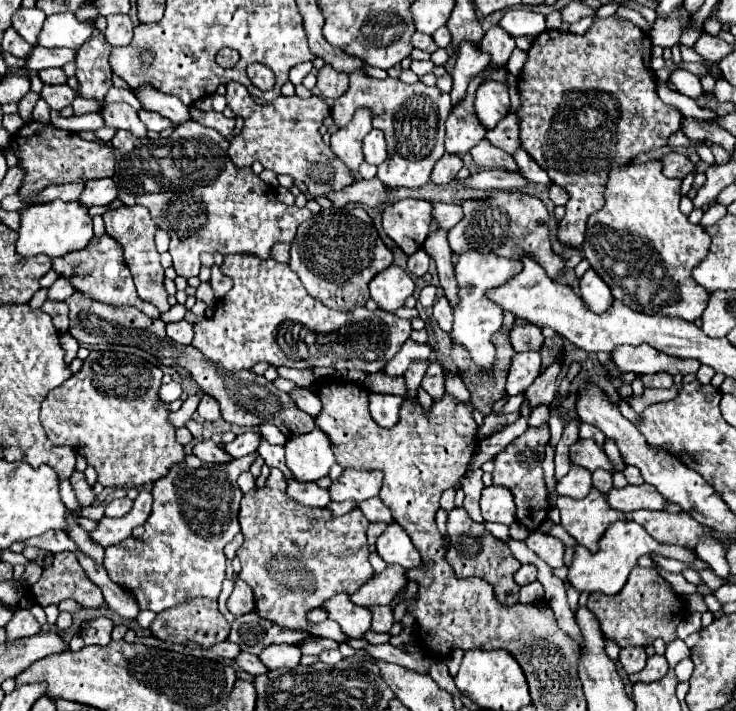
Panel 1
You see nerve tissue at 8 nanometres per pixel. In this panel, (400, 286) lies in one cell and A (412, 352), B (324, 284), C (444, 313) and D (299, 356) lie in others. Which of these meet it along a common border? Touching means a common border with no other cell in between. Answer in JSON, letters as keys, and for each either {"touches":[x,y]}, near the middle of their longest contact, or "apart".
{"A":"apart","B":{"touches":[373,278]},"C":"apart","D":{"touches":[385,311]}}

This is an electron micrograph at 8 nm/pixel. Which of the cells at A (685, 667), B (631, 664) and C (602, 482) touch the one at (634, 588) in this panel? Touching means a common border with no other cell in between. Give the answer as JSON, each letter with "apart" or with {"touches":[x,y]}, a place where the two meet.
{"A":"apart","B":{"touches":[632,645]},"C":"apart"}

